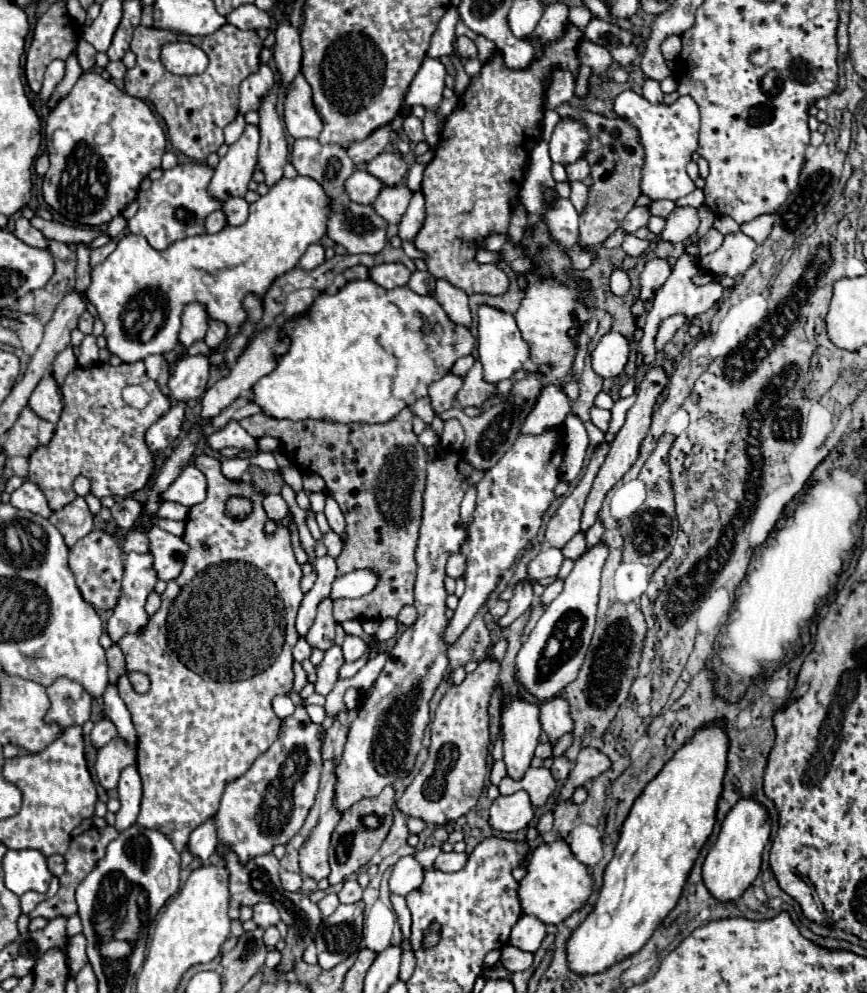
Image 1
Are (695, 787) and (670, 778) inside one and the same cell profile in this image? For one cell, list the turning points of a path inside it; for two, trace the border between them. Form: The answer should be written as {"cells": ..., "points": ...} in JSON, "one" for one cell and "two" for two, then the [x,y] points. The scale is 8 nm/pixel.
{"cells":"one","points":[[684,783]]}

